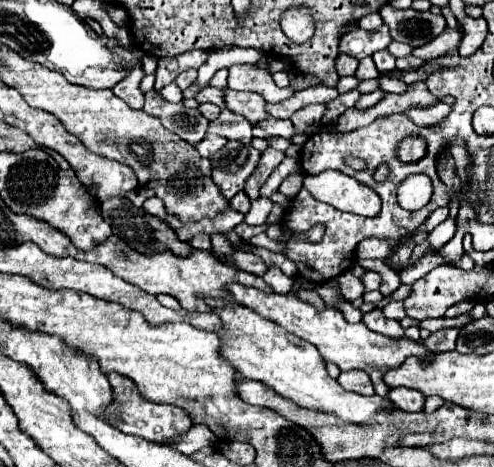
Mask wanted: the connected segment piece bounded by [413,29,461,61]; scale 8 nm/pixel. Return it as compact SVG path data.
M445 29L431 43L413 49L413 55L423 59L423 61L439 59L439 57L445 57L445 55L451 55L453 51L457 51L459 45L461 45L461 35L457 31L453 31L453 29Z

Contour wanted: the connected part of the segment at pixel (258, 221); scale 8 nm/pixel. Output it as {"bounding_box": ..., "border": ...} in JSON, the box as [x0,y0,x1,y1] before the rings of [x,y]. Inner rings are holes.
{"bounding_box":[245,197,273,225],"border":[[[261,197],[261,199],[253,201],[251,211],[245,215],[245,223],[249,223],[249,225],[263,225],[267,221],[271,209],[273,209],[273,201],[271,199]]]}

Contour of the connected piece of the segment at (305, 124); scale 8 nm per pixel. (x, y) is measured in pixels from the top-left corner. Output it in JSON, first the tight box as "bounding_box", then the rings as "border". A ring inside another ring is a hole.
{"bounding_box":[291,105,327,133],"border":[[[307,105],[307,107],[299,109],[299,111],[291,117],[291,121],[293,121],[293,125],[295,125],[297,131],[309,133],[315,125],[321,123],[321,117],[325,115],[325,111],[327,111],[325,105]]]}

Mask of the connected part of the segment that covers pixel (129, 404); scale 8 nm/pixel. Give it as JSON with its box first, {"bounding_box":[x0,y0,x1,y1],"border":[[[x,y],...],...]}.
{"bounding_box":[103,373,193,443],"border":[[[109,373],[107,379],[109,379],[109,383],[115,391],[115,403],[113,403],[113,407],[107,409],[107,413],[103,417],[107,417],[111,424],[121,429],[121,431],[143,437],[143,439],[149,439],[149,441],[155,441],[155,443],[165,443],[167,439],[177,439],[177,437],[185,435],[193,427],[191,417],[181,407],[155,405],[155,403],[143,399],[139,395],[135,383],[131,383],[131,379],[127,379],[119,373]]]}

